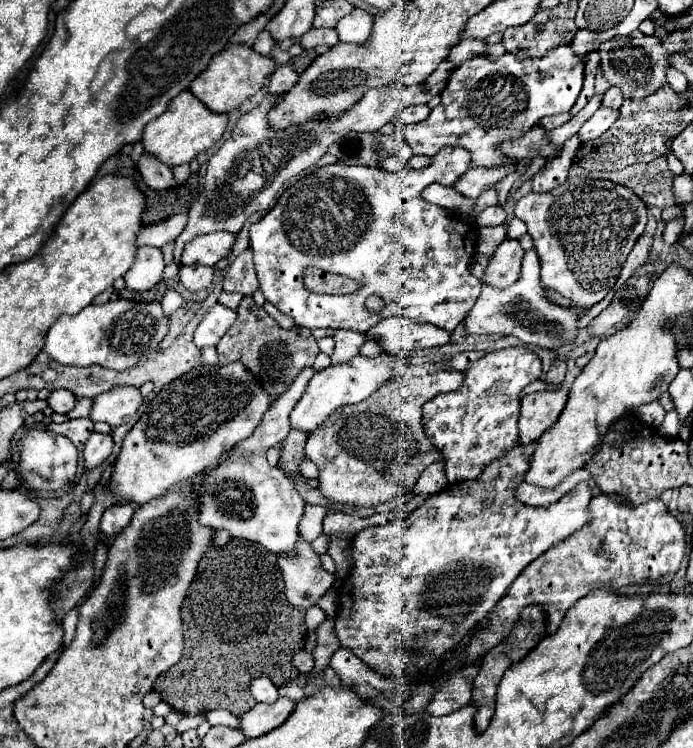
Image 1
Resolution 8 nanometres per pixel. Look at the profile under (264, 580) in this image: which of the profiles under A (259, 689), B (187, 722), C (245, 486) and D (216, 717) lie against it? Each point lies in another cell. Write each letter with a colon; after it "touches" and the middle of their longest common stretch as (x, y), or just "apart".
A: touches (256, 678)
B: touches (193, 714)
C: touches (254, 542)
D: touches (223, 709)

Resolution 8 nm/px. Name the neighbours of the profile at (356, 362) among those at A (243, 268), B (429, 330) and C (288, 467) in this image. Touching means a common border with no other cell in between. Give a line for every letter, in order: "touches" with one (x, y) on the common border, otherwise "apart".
A: apart
B: touches (395, 354)
C: touches (300, 429)

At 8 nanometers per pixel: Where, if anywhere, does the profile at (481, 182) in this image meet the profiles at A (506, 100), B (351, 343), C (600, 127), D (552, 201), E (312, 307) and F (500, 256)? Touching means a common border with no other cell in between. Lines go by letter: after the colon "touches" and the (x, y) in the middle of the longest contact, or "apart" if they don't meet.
A: touches (488, 167)
B: apart
C: apart
D: apart
E: touches (460, 176)
F: apart

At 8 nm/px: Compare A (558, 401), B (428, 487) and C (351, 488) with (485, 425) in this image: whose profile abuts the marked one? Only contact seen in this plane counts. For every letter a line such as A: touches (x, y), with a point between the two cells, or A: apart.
A: touches (517, 422)
B: touches (445, 472)
C: touches (421, 416)

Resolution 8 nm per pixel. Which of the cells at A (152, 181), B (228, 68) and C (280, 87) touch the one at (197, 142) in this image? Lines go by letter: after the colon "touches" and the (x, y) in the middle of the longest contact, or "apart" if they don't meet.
A: touches (158, 159)
B: touches (206, 104)
C: apart

